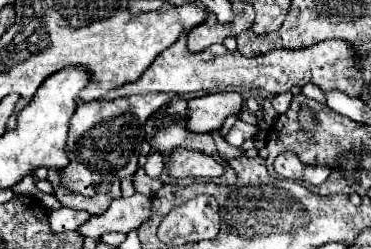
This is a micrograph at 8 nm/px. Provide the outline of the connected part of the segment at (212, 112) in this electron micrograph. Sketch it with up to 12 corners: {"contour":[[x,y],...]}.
{"contour":[[219,92],[187,102],[187,126],[213,132],[243,98]]}

